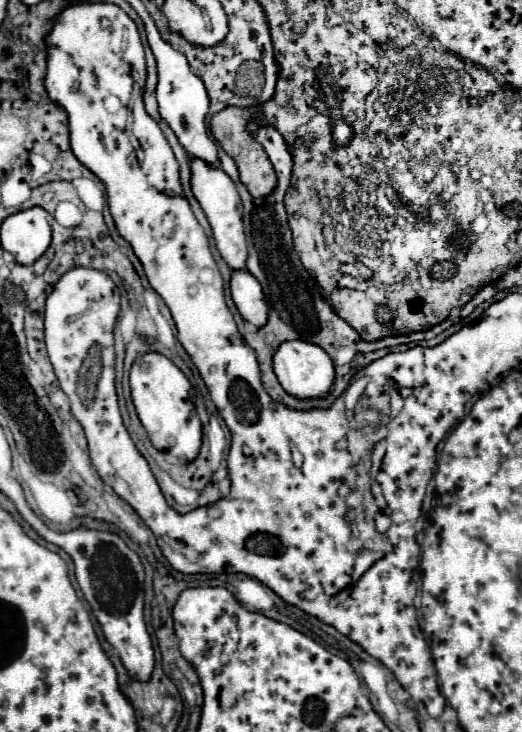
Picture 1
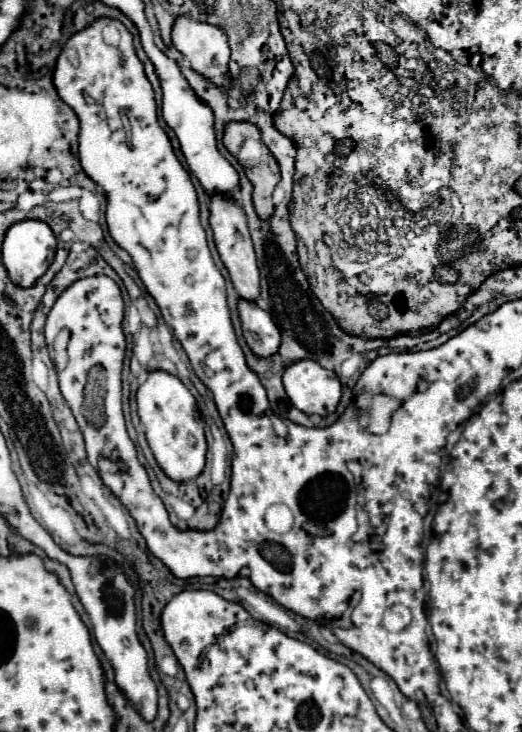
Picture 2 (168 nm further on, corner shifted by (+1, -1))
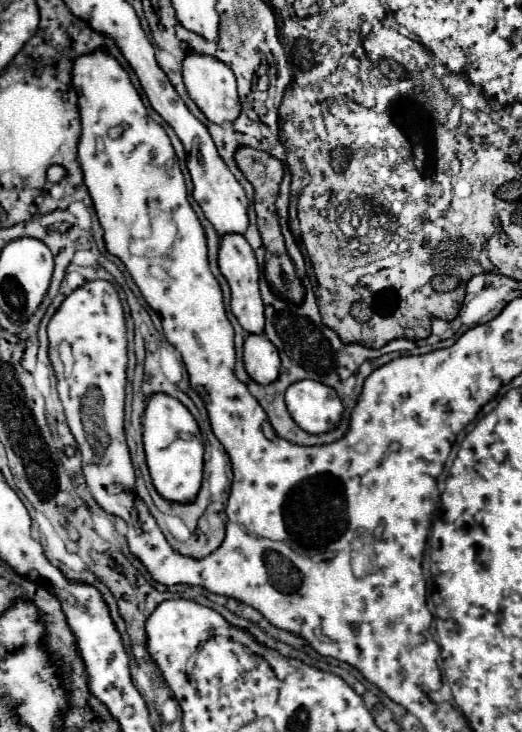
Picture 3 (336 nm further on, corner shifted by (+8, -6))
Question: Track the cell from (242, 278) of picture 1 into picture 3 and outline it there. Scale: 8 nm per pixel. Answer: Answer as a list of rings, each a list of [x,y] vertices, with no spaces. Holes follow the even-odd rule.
[[[251,334],[245,342],[245,370],[257,384],[271,384],[279,378],[279,352],[265,338]]]

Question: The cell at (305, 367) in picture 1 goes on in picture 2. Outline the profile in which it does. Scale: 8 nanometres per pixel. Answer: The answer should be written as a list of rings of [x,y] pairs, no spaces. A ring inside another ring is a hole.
[[[300,359],[286,367],[282,381],[292,405],[306,415],[328,415],[342,397],[336,371],[328,371],[312,359]]]

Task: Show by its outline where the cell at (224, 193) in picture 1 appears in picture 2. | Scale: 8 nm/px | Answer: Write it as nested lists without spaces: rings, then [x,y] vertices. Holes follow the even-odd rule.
[[[210,195],[210,227],[214,231],[214,241],[216,241],[220,259],[224,263],[224,267],[228,269],[238,295],[244,299],[256,301],[258,291],[260,291],[260,275],[258,275],[252,239],[250,239],[248,225],[246,225],[246,215],[244,215],[242,207],[238,205],[238,201],[226,199],[226,195]]]

